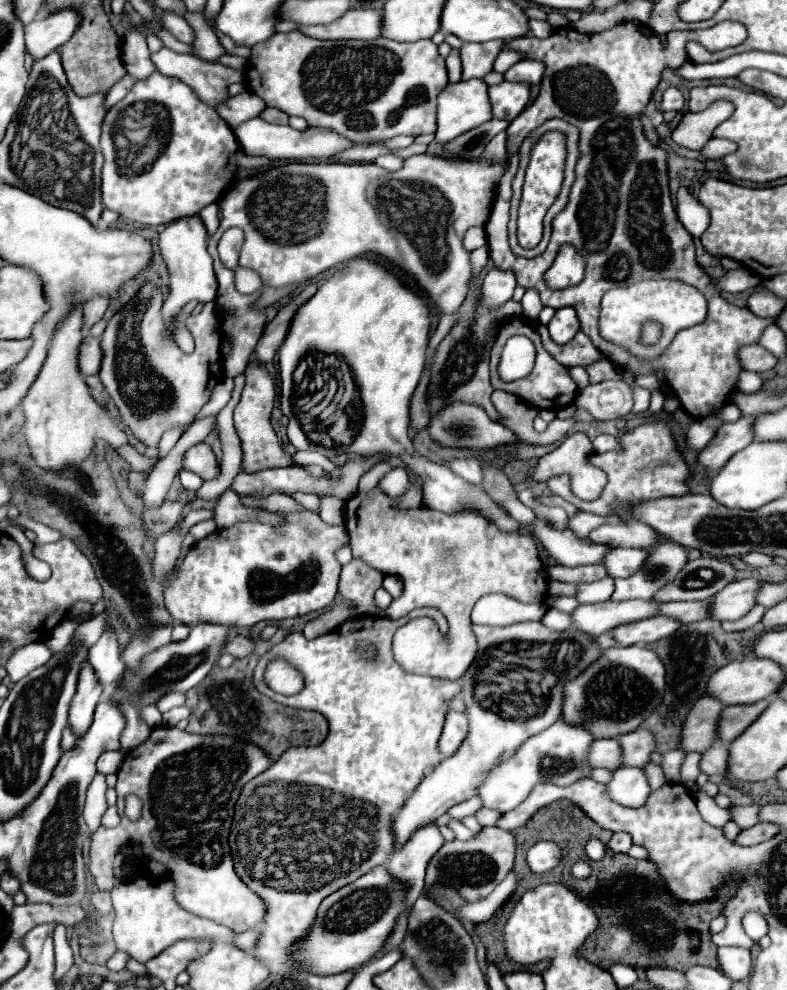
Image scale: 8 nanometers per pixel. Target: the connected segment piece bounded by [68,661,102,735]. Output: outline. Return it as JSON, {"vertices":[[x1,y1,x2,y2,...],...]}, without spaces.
{"vertices":[[84,661,84,669,80,669,80,677,76,683,76,695,72,697,70,705,70,725,76,735,82,735,90,723,94,709,102,697,100,681,96,681,96,673,92,673,92,665]]}

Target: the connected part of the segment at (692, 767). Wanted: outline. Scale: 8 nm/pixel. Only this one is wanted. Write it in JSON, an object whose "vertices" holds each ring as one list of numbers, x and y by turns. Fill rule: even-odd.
{"vertices":[[688,753,682,765,682,781,696,781,696,777,700,775,700,753]]}

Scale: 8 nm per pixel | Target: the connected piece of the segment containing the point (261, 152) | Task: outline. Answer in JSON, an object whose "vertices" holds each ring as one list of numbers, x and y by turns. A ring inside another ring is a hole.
{"vertices":[[260,117,244,122,244,125,234,129,236,139,244,147,246,155,252,157,268,157,276,161,330,161,338,153,352,149,352,147,368,147,368,145,378,145,374,141,364,141,364,143,352,143,346,137,340,137,332,129,318,129,318,127,308,127,306,131,296,131,290,125,279,125,267,123]]}

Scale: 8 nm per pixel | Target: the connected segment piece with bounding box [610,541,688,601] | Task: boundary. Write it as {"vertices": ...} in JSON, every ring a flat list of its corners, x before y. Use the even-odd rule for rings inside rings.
{"vertices":[[658,541,650,551,646,565,626,579,616,579,616,589,612,593,612,601,626,599,644,599,650,601,654,593,670,583,676,573,684,567,688,557,688,549,674,541]]}

